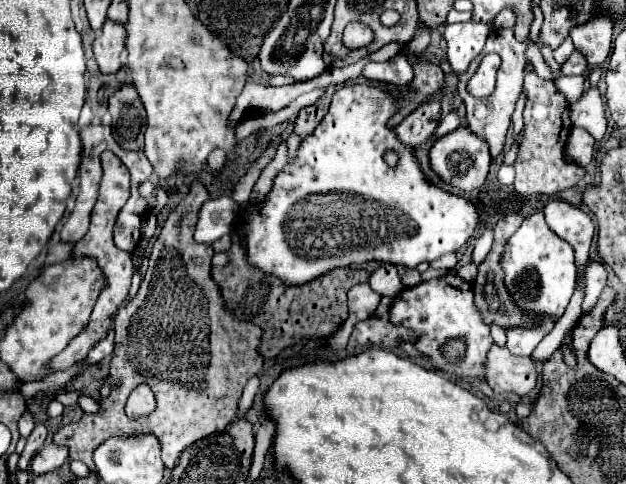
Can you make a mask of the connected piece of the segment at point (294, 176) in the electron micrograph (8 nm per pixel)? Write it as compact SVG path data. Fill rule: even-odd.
M351 83L335 91L327 115L311 135L301 139L297 157L289 159L273 179L273 187L265 199L237 213L235 229L241 233L241 241L245 241L251 267L277 277L285 285L301 287L337 267L379 261L415 269L423 261L439 259L463 247L477 225L477 209L469 199L453 195L425 177L415 159L415 147L401 143L387 125L397 109L397 97L373 83ZM387 149L397 151L397 167L385 165L383 153Z

